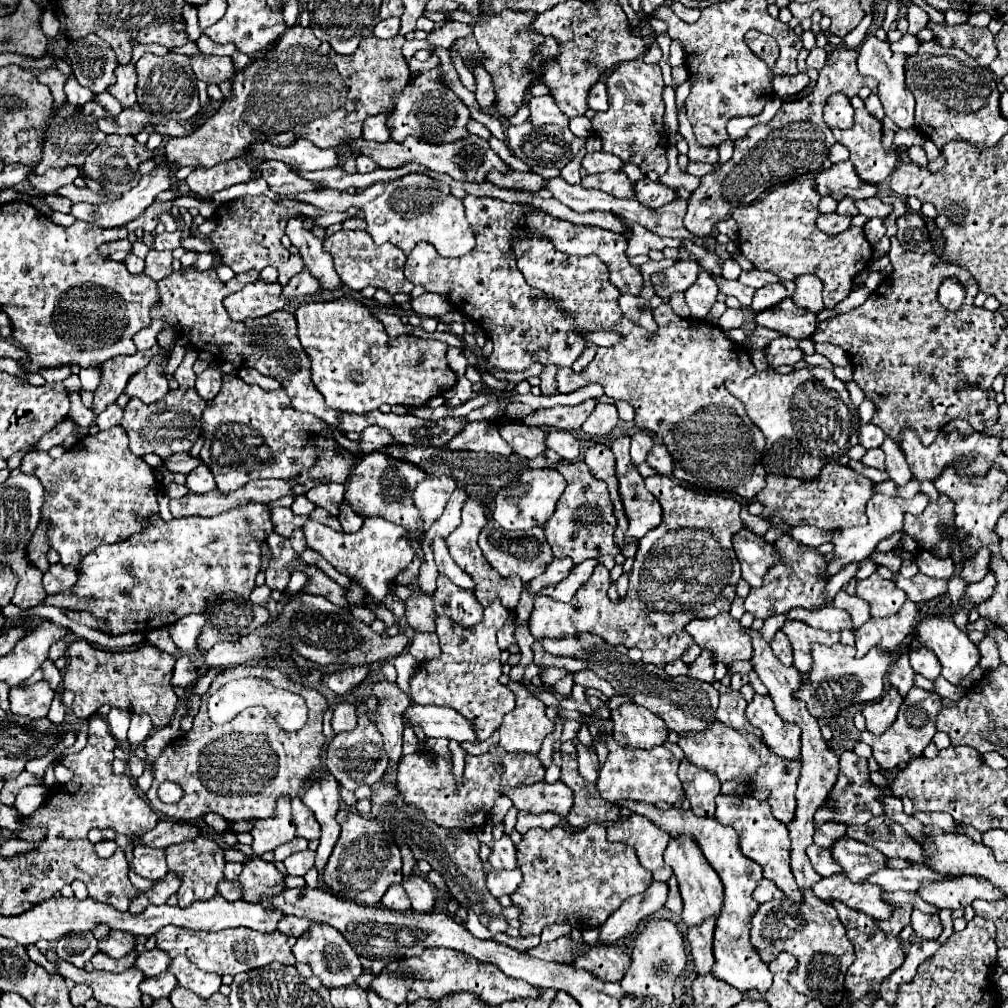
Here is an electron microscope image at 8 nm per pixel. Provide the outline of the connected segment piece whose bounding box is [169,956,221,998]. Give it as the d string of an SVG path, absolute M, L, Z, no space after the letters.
M177 956L175 960L171 960L169 970L175 974L179 986L193 990L193 992L195 992L197 996L201 996L201 998L209 998L209 996L213 996L215 992L219 992L221 976L199 970L199 968L193 966L193 962L189 962L187 958Z

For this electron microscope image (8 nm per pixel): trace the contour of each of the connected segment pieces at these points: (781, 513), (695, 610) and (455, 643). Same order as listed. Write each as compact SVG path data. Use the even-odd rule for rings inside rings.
M831 462L823 466L819 476L803 482L791 476L767 476L767 486L757 494L757 502L763 504L761 518L769 518L771 524L787 524L801 526L813 524L821 530L841 530L851 526L865 524L865 506L869 498L875 494L875 482L853 472L849 466L841 466L839 462Z
M661 474L645 478L645 488L659 500L669 524L661 522L661 530L651 530L639 542L637 552L641 556L635 556L627 598L617 604L609 600L609 570L599 562L591 578L577 590L569 604L547 596L535 598L535 608L529 618L529 630L535 640L591 632L611 646L623 644L627 648L639 648L643 652L643 662L647 664L665 666L667 662L681 658L681 654L693 644L689 634L683 632L685 622L729 612L741 578L731 542L743 528L739 518L741 504L731 496L695 492ZM643 552L659 554L649 560Z
M495 598L493 604L485 608L483 620L471 628L463 628L451 618L437 616L435 632L439 636L441 654L429 662L421 662L409 680L411 702L447 706L457 710L463 718L473 722L477 742L487 740L501 726L503 716L515 706L513 692L507 686L499 684L501 650L497 646L497 630L505 624L507 618L509 610L499 602L499 598Z

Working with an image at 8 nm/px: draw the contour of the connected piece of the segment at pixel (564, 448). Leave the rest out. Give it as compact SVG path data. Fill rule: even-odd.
M549 430L545 438L545 446L555 450L563 460L575 460L579 456L579 440L565 430Z

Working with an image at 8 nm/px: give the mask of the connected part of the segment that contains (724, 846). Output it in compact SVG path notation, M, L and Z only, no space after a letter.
M623 802L623 806L627 806L633 814L649 818L661 830L669 832L673 838L677 834L689 834L697 840L697 844L703 850L707 862L719 874L719 878L723 882L723 894L725 894L723 896L723 908L721 908L721 914L719 914L717 924L715 924L715 936L713 936L715 964L713 964L711 972L713 972L715 978L719 978L723 982L729 982L731 986L735 986L741 992L751 990L751 988L757 988L757 990L765 992L771 986L773 974L769 972L767 964L759 958L759 954L753 950L753 946L749 942L751 918L759 908L759 904L751 898L751 894L757 888L763 874L761 874L761 866L757 866L753 860L749 860L741 854L741 850L737 846L737 842L739 842L737 832L731 826L719 824L715 818L697 818L691 810L669 808L665 812L665 810L655 808L653 804L645 804L645 802Z

